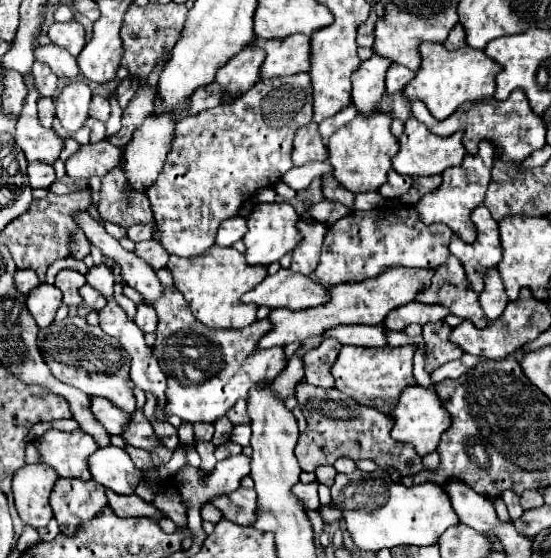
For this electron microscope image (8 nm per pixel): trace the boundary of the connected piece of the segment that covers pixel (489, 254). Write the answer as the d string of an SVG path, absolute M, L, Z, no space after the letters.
M479 205L473 211L471 219L479 233L475 243L467 244L454 234L449 244L449 251L451 255L463 261L463 267L473 291L481 293L483 275L487 269L497 267L497 263L503 257L503 249L501 249L501 239L499 239L499 225L491 217L485 205Z

